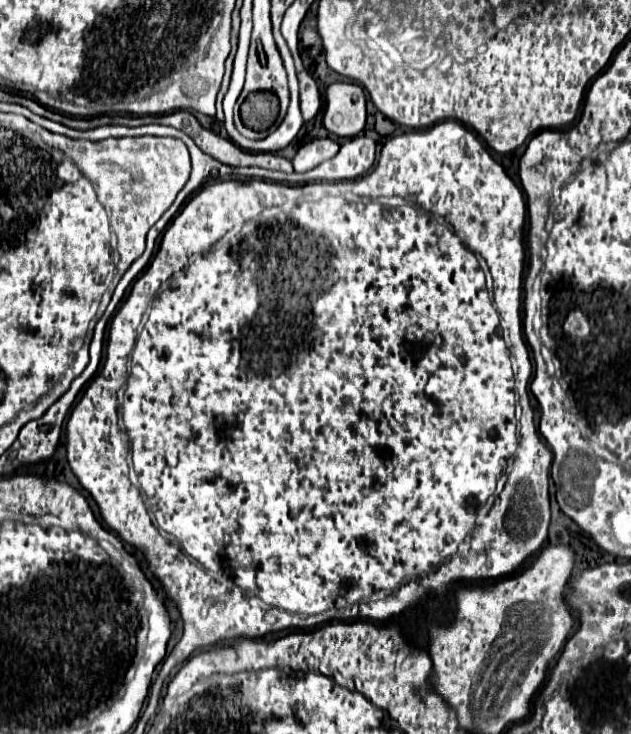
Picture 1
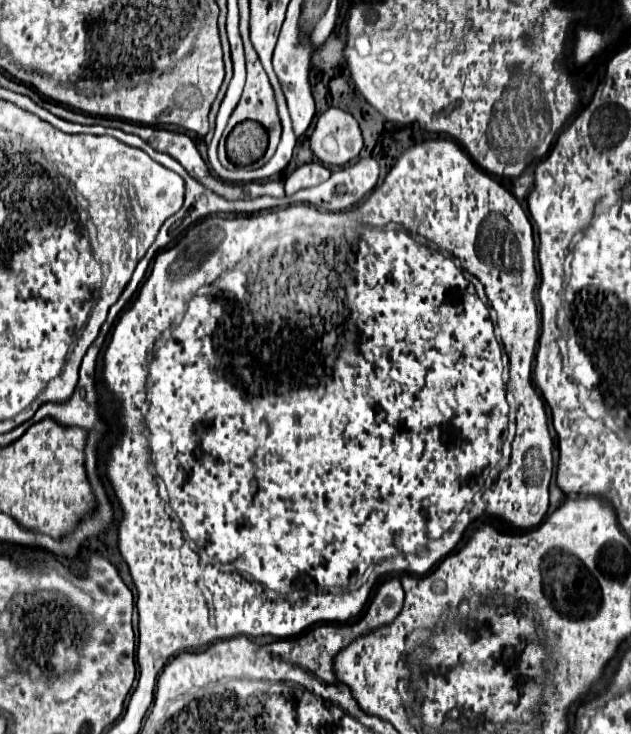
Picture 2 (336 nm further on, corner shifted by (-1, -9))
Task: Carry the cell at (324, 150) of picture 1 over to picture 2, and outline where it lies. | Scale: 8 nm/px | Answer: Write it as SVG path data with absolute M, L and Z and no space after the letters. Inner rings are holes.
M306 163L298 167L288 179L286 179L286 195L292 195L304 187L314 187L324 183L330 177L330 169L320 163Z

